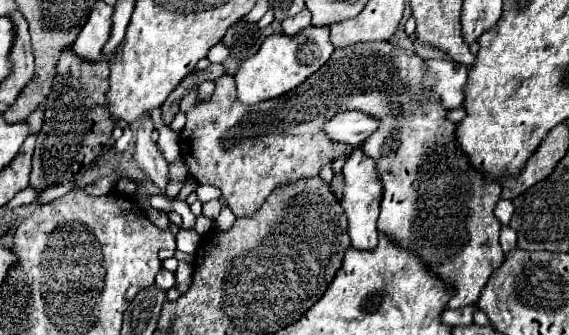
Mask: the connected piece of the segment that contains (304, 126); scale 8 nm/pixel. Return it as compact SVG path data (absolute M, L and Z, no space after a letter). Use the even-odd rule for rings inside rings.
M389 41L365 45L357 43L345 49L335 49L331 59L315 75L311 75L307 83L301 83L295 91L291 91L291 95L271 99L271 103L259 103L255 107L243 107L243 103L237 99L235 79L231 75L223 75L215 81L213 95L205 101L197 99L195 107L187 111L187 123L179 135L181 157L189 169L189 175L197 183L207 183L221 189L231 211L237 217L249 217L263 205L275 187L317 177L325 165L351 155L351 145L331 141L323 131L323 123L345 109L371 109L371 115L375 115L381 125L363 143L363 147L365 153L377 161L379 179L385 189L379 231L389 235L401 247L415 251L427 261L433 273L437 271L443 281L451 283L453 291L449 307L459 309L479 301L487 279L497 267L501 267L505 259L499 245L501 223L493 215L501 195L501 185L499 181L487 181L479 171L473 171L469 159L465 159L455 143L455 123L445 119L447 111L443 111L443 107L435 107L435 103L419 103L419 79L423 79L421 57L415 57Z

